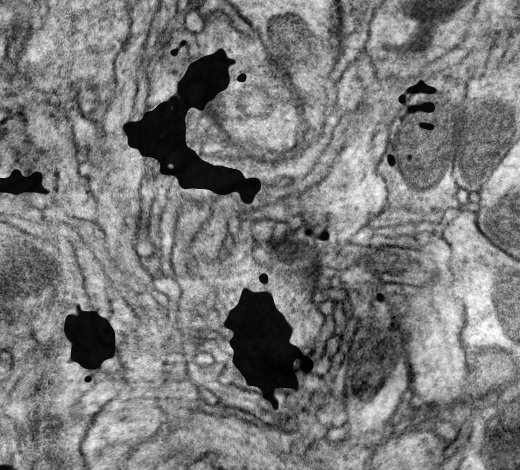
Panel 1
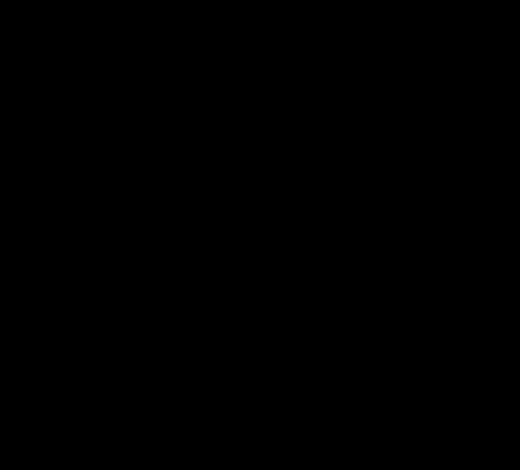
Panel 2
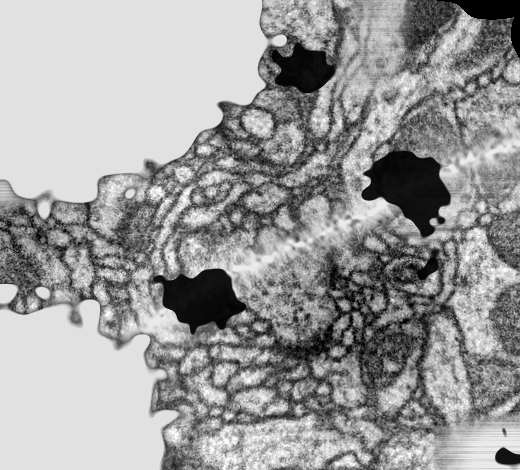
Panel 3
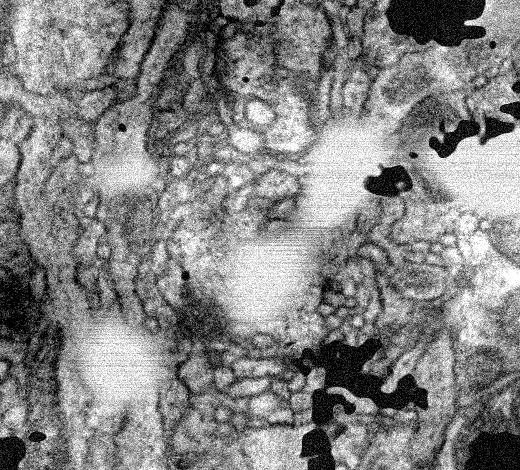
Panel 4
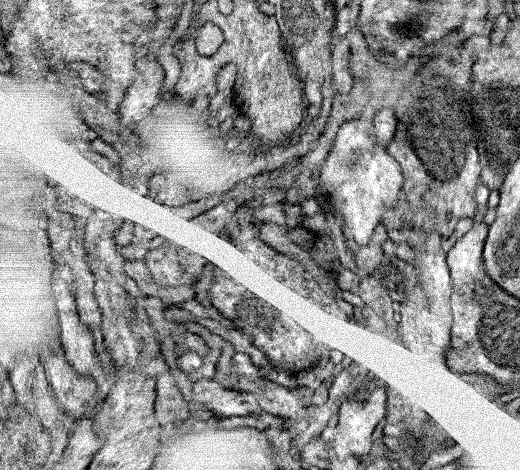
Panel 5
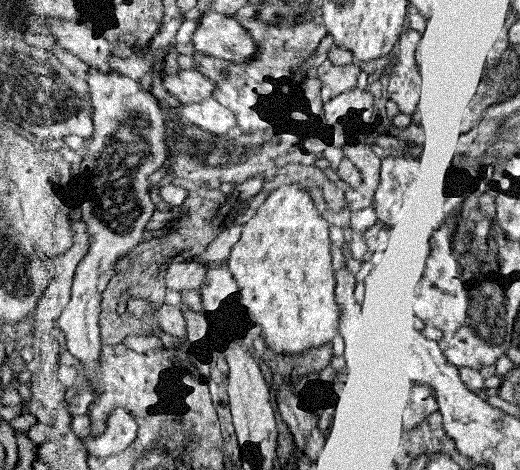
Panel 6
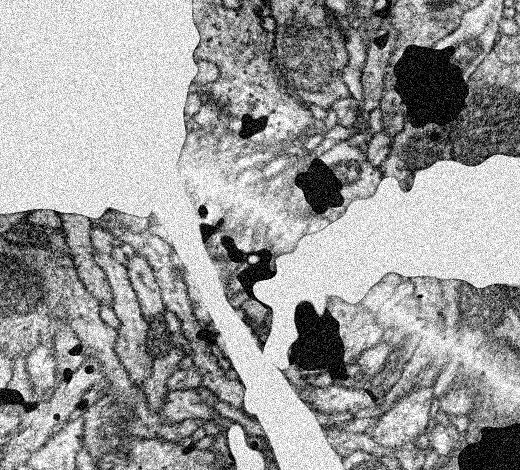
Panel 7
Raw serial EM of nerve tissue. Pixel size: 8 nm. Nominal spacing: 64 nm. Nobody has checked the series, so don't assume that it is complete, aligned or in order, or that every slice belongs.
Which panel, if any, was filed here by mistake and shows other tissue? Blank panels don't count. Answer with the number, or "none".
6

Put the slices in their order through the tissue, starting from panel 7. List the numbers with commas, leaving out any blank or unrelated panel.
7, 5, 1, 3, 4

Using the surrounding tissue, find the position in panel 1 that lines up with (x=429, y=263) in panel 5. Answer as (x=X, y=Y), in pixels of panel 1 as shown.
(x=424, y=242)

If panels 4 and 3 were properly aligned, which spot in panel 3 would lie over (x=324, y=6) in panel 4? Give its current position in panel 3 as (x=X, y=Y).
(x=330, y=0)

